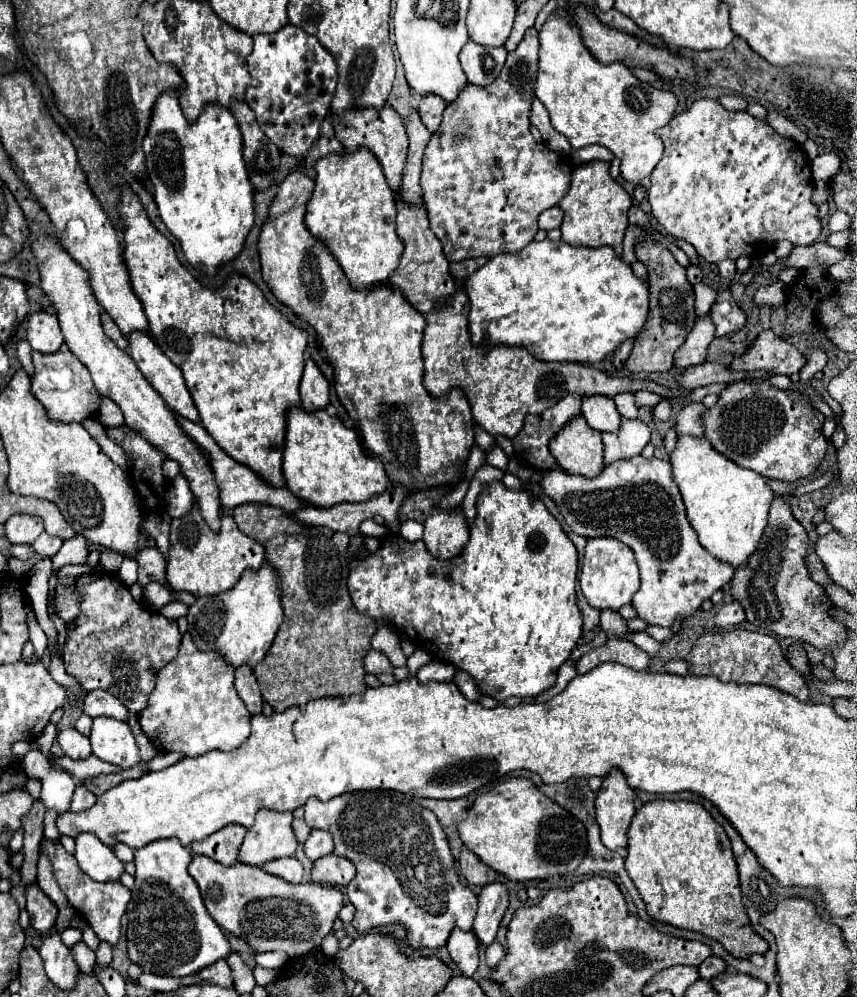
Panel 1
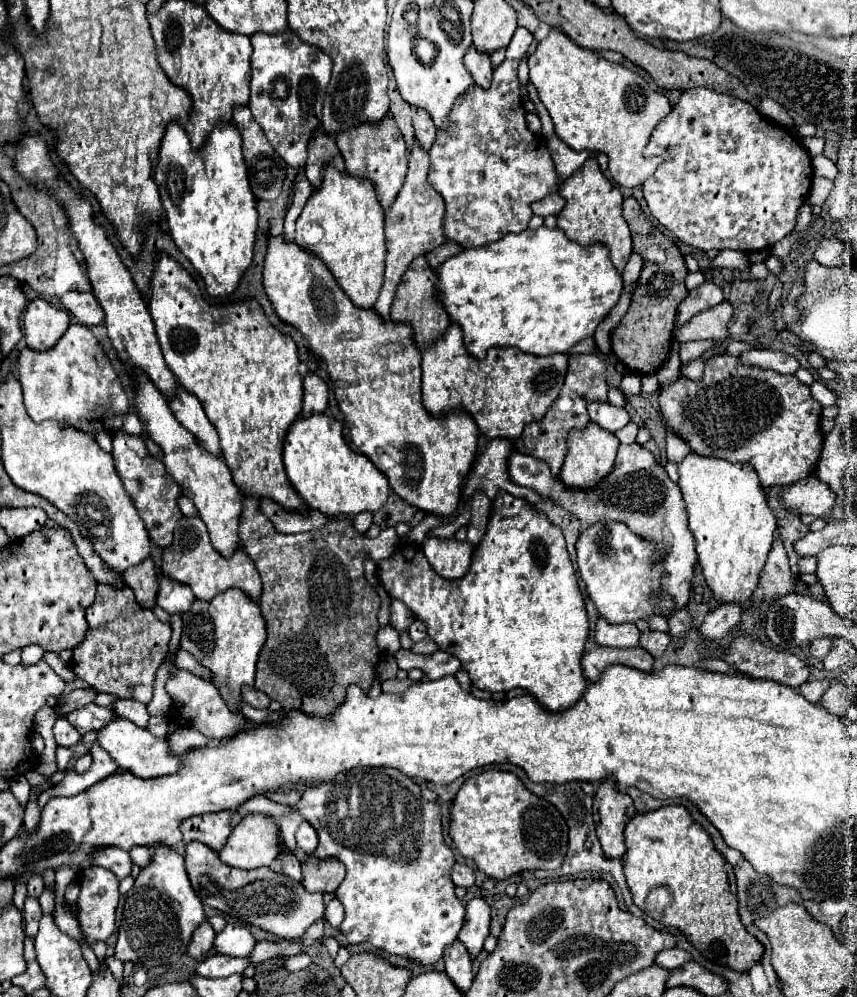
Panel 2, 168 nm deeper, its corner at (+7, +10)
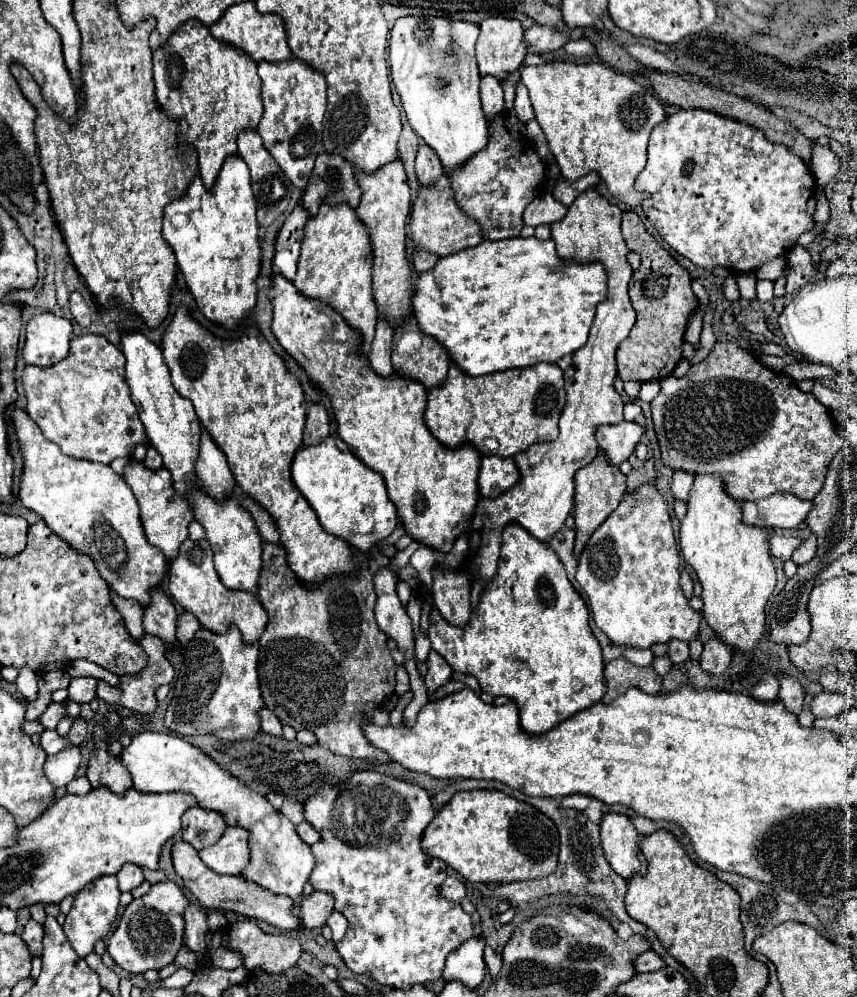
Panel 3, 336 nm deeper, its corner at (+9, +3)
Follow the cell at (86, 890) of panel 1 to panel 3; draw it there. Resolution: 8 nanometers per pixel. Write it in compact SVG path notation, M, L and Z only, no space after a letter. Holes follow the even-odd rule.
M104 875L104 877L94 879L74 897L74 905L70 913L66 915L64 933L80 957L86 957L88 953L92 953L94 943L108 935L110 925L118 915L118 897L120 897L120 889L118 889L116 875Z

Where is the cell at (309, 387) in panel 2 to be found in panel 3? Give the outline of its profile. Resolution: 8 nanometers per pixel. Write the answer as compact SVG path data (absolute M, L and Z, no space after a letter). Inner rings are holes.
M312 405L308 411L308 419L306 419L304 445L320 443L322 439L326 439L326 435L330 435L330 423L328 423L326 409L322 405Z

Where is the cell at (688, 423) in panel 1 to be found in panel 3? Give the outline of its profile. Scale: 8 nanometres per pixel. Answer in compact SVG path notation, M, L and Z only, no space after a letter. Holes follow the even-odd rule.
M676 471L674 473L674 483L672 483L672 493L678 501L688 501L690 497L690 487L694 483L694 475L686 473L686 471Z

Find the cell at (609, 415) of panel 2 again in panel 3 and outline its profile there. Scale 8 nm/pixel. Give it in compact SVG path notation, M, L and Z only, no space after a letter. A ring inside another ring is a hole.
M630 421L618 425L604 425L596 431L598 451L608 459L612 467L620 467L620 463L626 461L634 451L642 433L642 427Z

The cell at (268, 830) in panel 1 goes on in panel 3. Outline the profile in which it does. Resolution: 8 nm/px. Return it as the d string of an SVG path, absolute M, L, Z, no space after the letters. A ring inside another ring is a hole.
M228 827L214 845L200 851L200 857L216 873L240 875L250 861L248 833L242 827Z

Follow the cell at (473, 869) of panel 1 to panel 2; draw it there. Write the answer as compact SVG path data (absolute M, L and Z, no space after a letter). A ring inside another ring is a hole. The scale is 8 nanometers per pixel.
M456 864L452 868L452 882L456 886L464 886L464 888L472 886L474 884L474 872L472 872L472 868L468 864Z

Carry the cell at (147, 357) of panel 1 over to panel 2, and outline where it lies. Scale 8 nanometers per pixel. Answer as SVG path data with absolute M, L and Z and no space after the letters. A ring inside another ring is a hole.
M180 386L180 392L176 392L176 400L168 400L168 406L170 406L172 414L176 416L176 420L186 430L190 430L208 452L212 452L214 456L222 454L216 428L206 418L202 404L200 404L200 400L196 400L196 396L192 396L186 388Z

